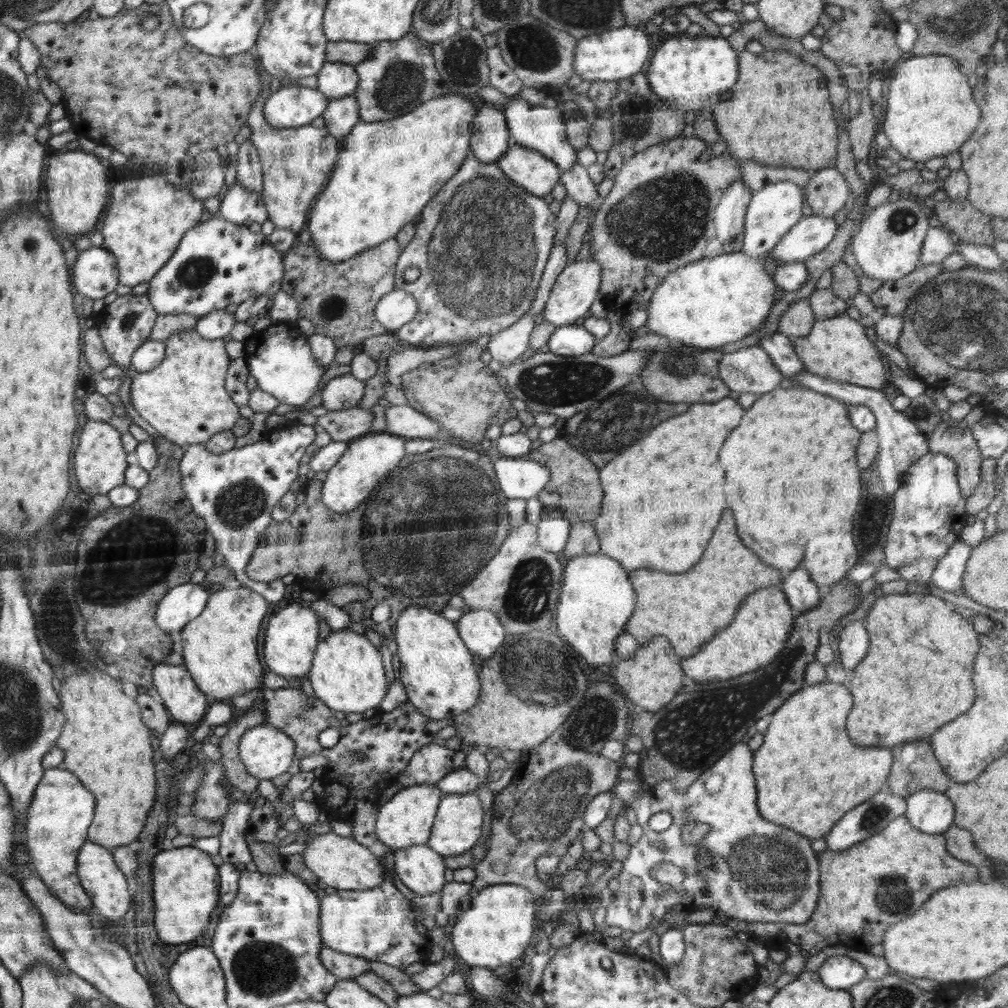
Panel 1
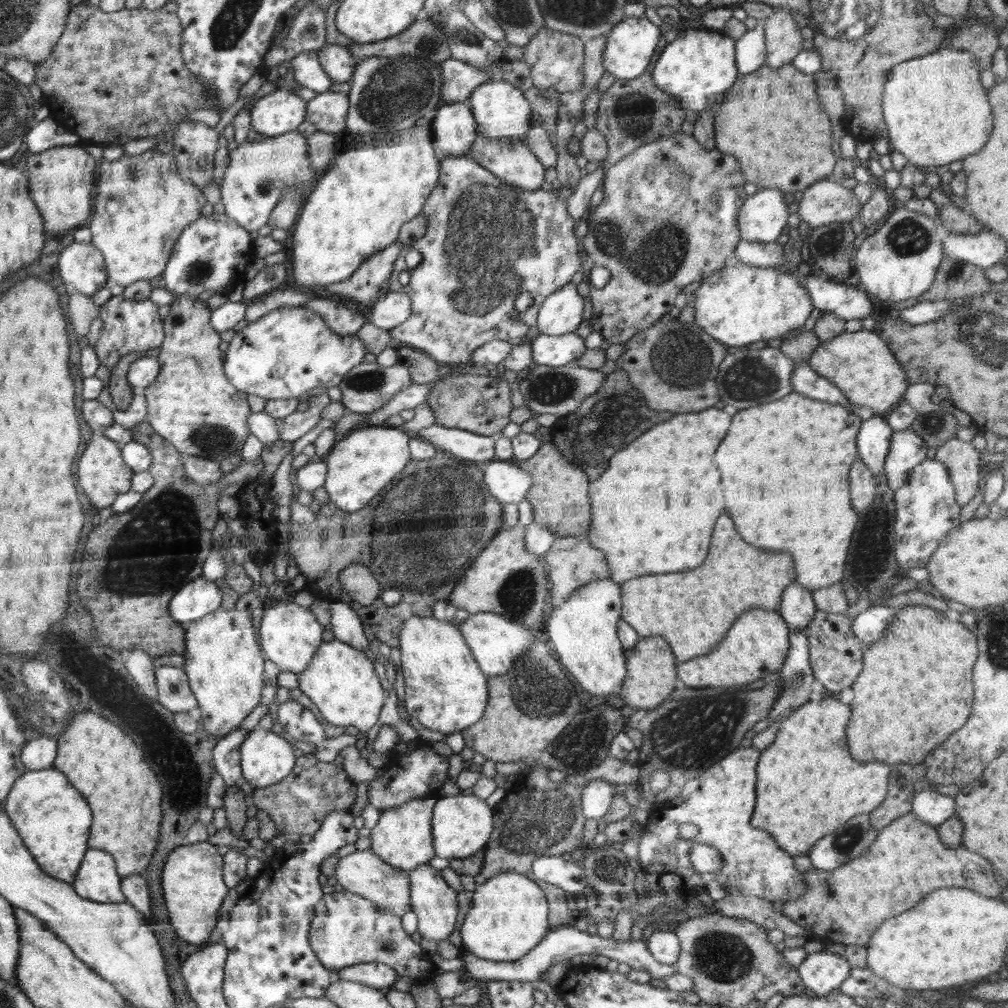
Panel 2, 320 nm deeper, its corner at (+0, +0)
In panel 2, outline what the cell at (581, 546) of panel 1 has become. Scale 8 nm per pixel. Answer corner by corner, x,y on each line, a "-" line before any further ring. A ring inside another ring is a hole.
586,536
557,537
550,550
541,557
547,569
547,579
550,582
549,592
550,596
552,596
550,604
553,607
560,606
566,602
572,596
572,593
581,586
590,584
595,580
611,578
606,555
602,550
594,548

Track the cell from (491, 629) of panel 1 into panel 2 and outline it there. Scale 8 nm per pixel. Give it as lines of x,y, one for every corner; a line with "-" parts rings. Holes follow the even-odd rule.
479,612
470,615
460,623
460,632
470,647
473,657
486,676
496,676
508,672
519,656
522,656
532,645
537,635
518,623
512,623
501,614

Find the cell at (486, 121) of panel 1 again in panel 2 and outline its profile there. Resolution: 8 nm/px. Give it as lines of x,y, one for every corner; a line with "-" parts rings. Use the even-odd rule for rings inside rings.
466,100
440,104
432,116
433,149
439,160
467,154
478,136
478,125
470,103

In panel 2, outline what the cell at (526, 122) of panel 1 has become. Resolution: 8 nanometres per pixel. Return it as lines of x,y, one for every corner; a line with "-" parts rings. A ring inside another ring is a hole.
503,80
483,82
474,88
467,101
470,103
472,114
478,125
478,136
488,139
512,137
515,141
521,141
529,131
533,110
523,95
523,90
512,86
509,82

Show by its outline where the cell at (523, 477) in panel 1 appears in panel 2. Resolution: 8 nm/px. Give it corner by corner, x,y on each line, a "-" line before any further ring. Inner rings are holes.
493,460
483,470
485,487
501,503
519,503
532,486
532,477
518,463

